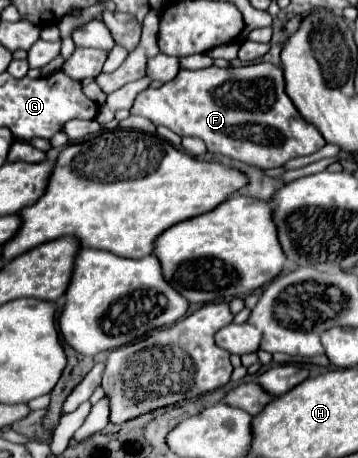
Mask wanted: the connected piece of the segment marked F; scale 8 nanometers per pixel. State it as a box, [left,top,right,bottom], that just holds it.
[130,62,326,170]

